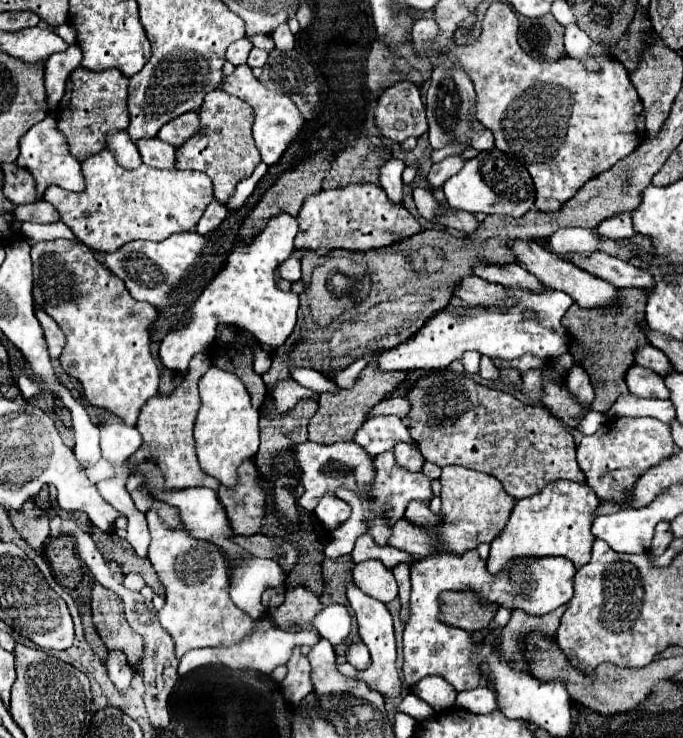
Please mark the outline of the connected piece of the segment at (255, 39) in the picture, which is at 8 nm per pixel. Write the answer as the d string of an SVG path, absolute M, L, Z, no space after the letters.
M257 34L257 36L249 36L249 40L251 40L251 44L253 44L255 48L267 50L267 52L271 52L271 50L275 48L275 44L273 44L271 36L265 36L265 34Z

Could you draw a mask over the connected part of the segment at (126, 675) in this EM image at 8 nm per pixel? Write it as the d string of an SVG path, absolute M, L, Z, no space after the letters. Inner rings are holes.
M109 652L105 658L105 666L109 672L111 682L119 688L119 690L127 690L131 686L131 678L133 678L133 670L127 664L127 658L123 652Z

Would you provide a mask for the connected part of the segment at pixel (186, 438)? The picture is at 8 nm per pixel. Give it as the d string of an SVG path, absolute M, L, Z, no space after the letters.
M197 354L189 364L189 372L185 374L183 384L173 394L169 396L157 394L141 408L137 430L143 436L143 446L129 460L129 470L145 476L145 484L139 486L141 490L153 494L153 490L163 488L193 488L193 486L219 488L219 482L199 468L193 440L195 414L201 404L197 382L207 372L209 366L211 366L209 358L205 354Z

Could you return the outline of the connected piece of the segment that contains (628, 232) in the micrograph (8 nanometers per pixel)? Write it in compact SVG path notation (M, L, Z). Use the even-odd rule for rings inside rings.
M625 212L625 214L611 216L609 220L603 220L603 224L599 224L599 228L597 228L599 236L605 236L605 238L629 238L629 236L635 236L637 232L633 228L631 214L633 212Z

